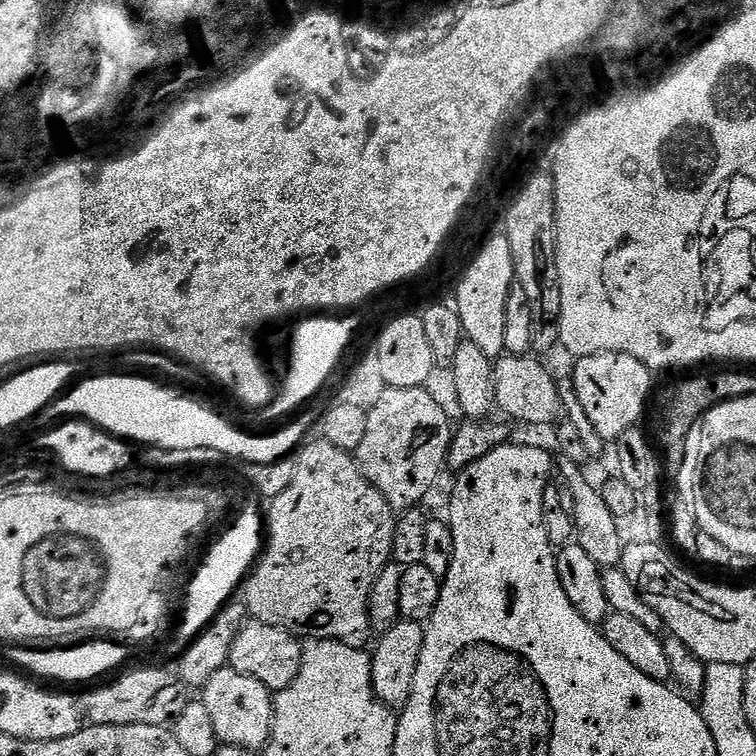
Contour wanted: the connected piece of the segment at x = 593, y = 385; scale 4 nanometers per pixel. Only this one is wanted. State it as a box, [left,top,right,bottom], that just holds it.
[578,355,653,442]

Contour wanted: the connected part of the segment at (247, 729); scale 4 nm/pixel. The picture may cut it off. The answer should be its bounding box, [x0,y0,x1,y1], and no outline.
[202,666,273,753]

